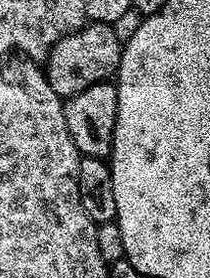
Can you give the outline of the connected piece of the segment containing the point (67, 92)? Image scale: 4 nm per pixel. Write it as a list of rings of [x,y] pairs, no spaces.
[[[90,22],[88,26],[82,26],[80,30],[74,30],[72,34],[57,40],[57,44],[52,46],[45,59],[49,88],[53,88],[53,92],[64,100],[72,98],[77,92],[85,92],[85,88],[91,84],[106,82],[118,71],[122,54],[123,46],[117,40],[114,25]]]

